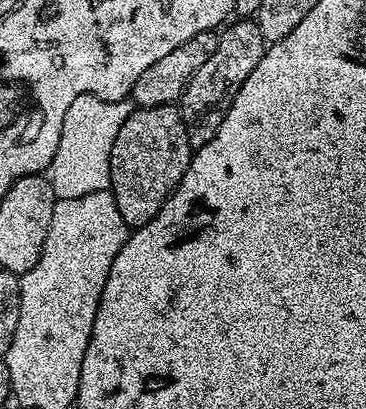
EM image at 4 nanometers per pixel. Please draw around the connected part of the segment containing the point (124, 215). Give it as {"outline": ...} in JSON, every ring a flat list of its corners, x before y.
{"outline":[[178,105,136,108,129,120,121,124,117,140,113,140,110,192,117,200,117,212,121,212,121,220,125,220,128,228,149,224,149,220,161,212,181,176,185,176,192,153]]}

